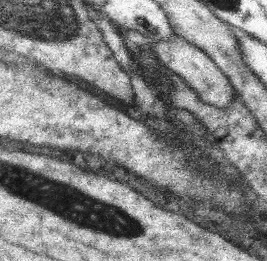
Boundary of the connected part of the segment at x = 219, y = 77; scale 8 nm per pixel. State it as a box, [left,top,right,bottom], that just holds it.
[151,35,235,109]

